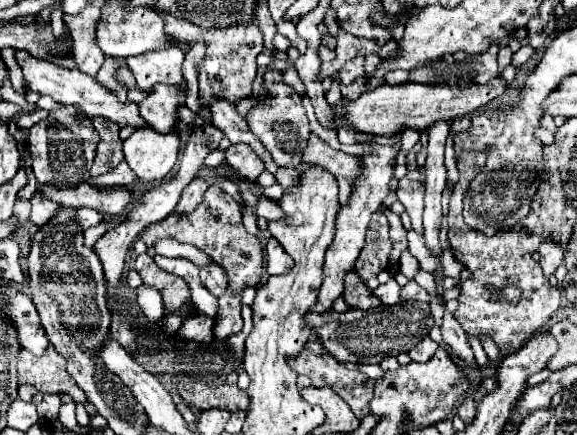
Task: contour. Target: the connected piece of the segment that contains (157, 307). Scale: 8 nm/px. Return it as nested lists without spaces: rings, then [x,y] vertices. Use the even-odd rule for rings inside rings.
[[[141,285],[141,287],[137,289],[137,305],[139,305],[141,311],[147,315],[147,319],[149,319],[151,325],[159,323],[159,321],[165,317],[165,313],[163,313],[163,303],[161,303],[159,293],[157,293],[155,289],[147,287],[147,285]]]

